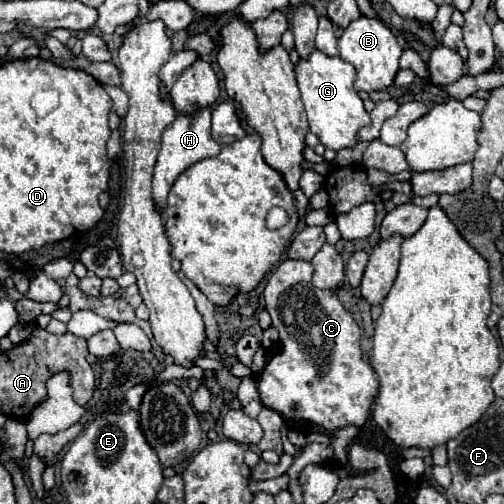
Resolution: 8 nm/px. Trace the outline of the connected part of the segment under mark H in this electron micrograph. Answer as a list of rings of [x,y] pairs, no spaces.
[[[204,108],[200,114],[194,114],[194,116],[182,116],[182,114],[178,114],[176,120],[162,134],[162,148],[160,148],[160,154],[158,154],[156,168],[154,168],[152,190],[154,190],[156,210],[162,212],[166,208],[166,196],[168,196],[172,184],[176,182],[176,178],[186,168],[190,168],[192,164],[196,164],[196,162],[200,162],[204,158],[218,156],[220,150],[222,150],[222,146],[210,134],[210,110],[208,108]]]

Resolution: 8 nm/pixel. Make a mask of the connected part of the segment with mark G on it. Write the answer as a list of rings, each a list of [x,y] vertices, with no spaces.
[[[314,50],[310,58],[300,60],[296,64],[296,80],[308,114],[310,132],[314,132],[326,148],[332,150],[354,148],[358,144],[358,130],[370,124],[370,114],[364,110],[364,102],[354,90],[354,80],[356,80],[354,66],[338,56],[330,58]]]

